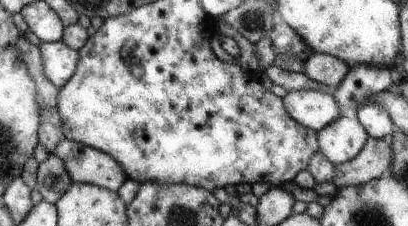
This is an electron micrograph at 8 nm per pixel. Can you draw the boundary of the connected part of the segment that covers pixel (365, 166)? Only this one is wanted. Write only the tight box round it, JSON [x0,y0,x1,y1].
[332,137,392,188]

